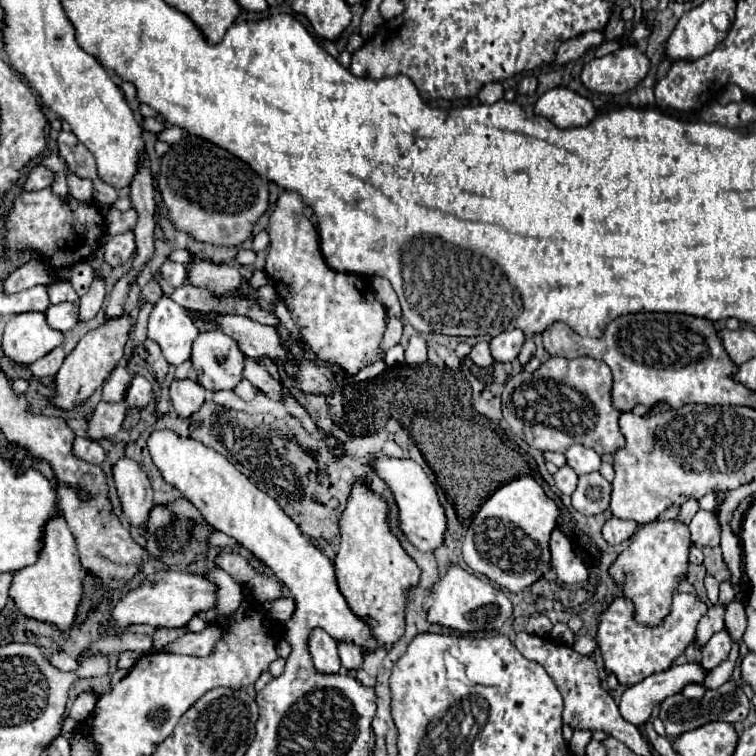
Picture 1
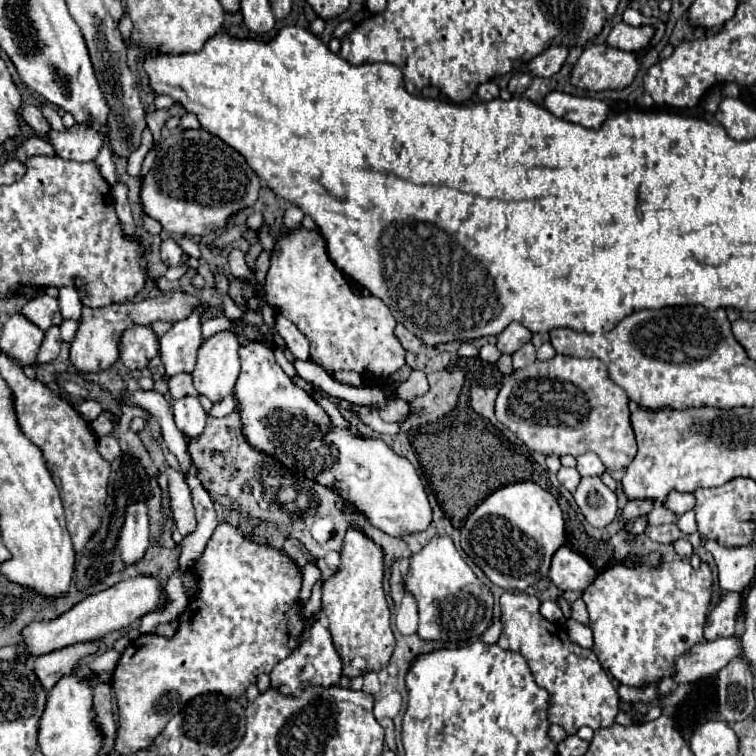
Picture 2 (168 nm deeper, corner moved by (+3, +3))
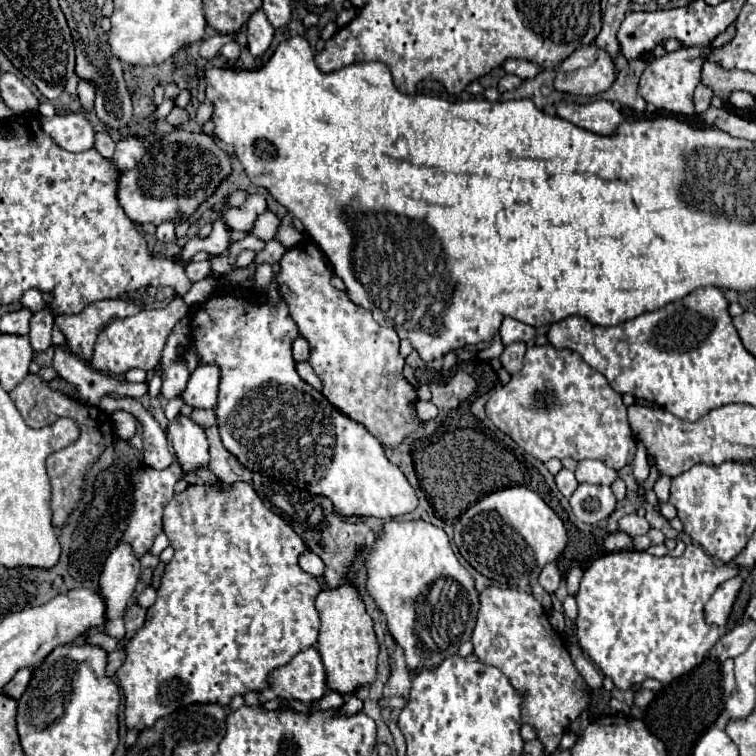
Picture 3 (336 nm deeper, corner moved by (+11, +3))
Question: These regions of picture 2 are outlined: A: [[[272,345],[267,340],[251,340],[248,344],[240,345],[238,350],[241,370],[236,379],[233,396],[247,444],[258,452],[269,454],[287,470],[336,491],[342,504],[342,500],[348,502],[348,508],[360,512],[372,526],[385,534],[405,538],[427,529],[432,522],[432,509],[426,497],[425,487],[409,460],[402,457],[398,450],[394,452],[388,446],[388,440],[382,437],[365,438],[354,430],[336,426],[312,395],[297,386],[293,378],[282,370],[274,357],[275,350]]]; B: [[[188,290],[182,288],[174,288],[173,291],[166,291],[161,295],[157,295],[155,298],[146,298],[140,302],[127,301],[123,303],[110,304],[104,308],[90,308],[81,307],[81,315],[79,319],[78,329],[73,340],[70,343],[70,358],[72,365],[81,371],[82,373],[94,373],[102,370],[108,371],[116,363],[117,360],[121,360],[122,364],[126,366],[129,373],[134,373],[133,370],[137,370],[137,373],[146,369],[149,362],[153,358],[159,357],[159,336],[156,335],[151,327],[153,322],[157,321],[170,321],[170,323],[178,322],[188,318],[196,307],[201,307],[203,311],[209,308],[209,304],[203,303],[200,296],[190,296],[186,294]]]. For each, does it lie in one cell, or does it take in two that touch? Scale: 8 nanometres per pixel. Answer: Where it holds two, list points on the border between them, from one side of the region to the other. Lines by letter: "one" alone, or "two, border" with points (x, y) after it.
A: one
B: two, border (150, 325), (131, 325), (119, 336), (117, 348), (119, 358)

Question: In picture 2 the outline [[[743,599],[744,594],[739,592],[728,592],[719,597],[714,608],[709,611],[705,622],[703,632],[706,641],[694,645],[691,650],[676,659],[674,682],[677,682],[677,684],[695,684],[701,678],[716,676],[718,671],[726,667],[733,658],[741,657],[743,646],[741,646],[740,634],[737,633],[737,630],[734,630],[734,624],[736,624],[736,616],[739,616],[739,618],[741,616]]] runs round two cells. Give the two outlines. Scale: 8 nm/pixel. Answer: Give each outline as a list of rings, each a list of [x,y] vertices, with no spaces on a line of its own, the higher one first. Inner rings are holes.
[[[728,592],[721,595],[716,605],[709,611],[704,626],[706,641],[716,640],[737,634],[734,630],[736,616],[741,616],[744,594]]]
[[[738,633],[701,642],[676,659],[676,675],[673,680],[677,684],[695,684],[701,678],[716,676],[733,658],[741,657],[742,654],[743,646]]]

